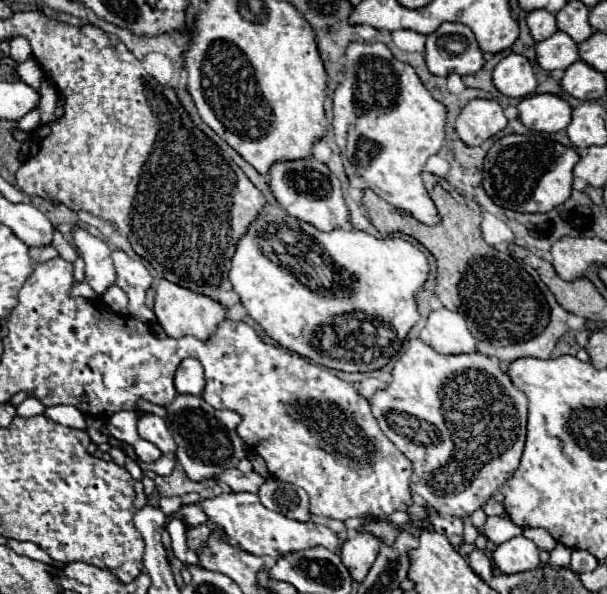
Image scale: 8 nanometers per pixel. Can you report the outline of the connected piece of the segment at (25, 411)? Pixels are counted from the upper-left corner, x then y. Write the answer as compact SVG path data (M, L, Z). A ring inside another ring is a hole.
M26 398L26 400L18 406L16 412L18 412L20 418L30 418L30 416L38 416L38 414L42 414L44 408L46 408L46 406L42 406L38 400L34 400L34 398Z

